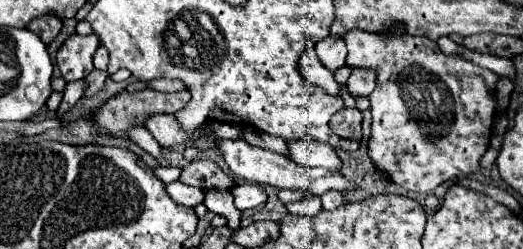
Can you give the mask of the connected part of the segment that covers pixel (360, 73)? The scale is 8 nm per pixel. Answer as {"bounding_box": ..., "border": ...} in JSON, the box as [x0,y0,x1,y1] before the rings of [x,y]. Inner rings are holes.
{"bounding_box":[347,69,375,97],"border":[[[353,69],[351,77],[347,81],[347,91],[353,97],[369,95],[375,89],[375,77],[369,73],[369,69]]]}

